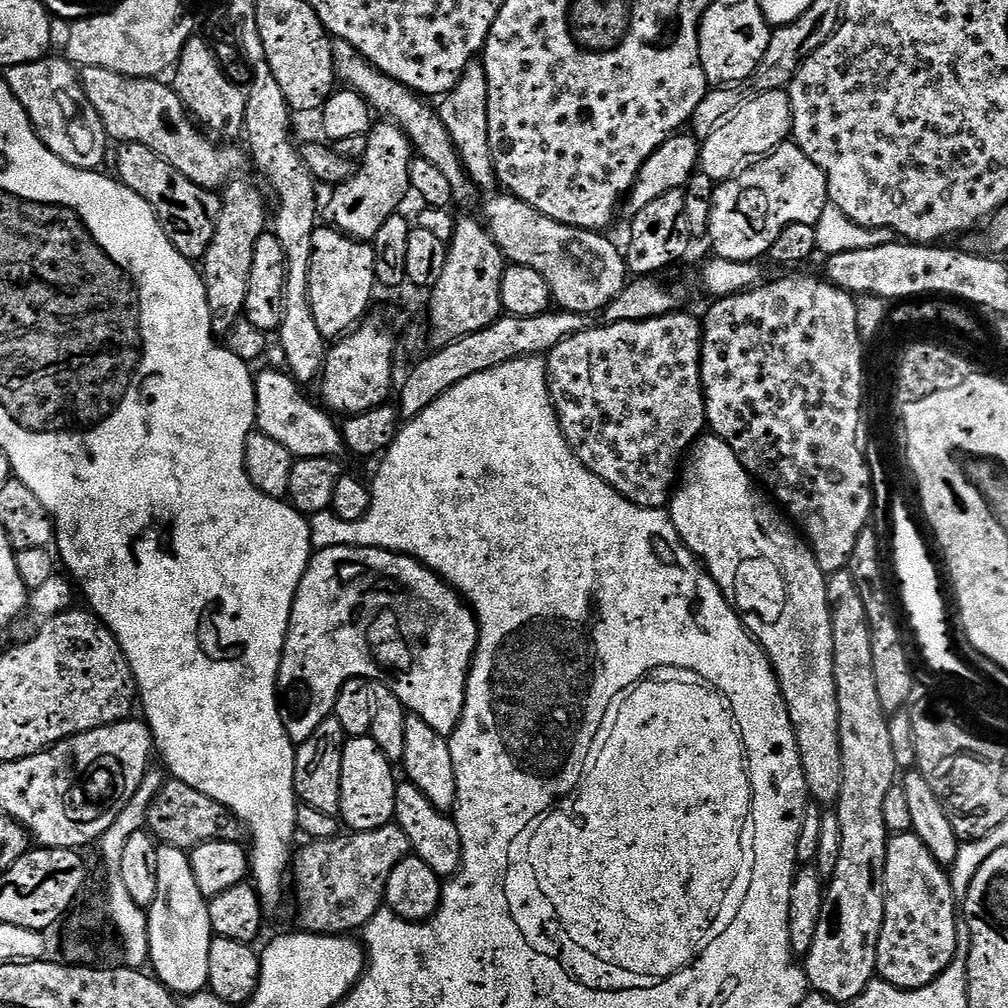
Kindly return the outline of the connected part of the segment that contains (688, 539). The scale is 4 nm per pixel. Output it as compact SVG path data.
M715 434L701 435L700 439L692 445L687 453L682 464L682 471L678 476L678 487L673 491L670 501L670 518L674 522L674 526L678 530L684 545L702 561L709 575L712 576L716 585L722 590L724 597L730 601L732 607L736 609L736 613L740 615L740 620L744 627L748 629L748 633L758 641L760 649L767 654L768 661L772 663L772 669L776 671L776 677L780 683L780 689L790 714L790 722L794 726L794 734L796 735L802 766L806 774L809 797L815 803L817 800L820 804L828 804L824 806L835 805L839 801L840 791L842 790L842 746L840 745L840 735L838 734L838 690L834 686L834 638L832 637L832 619L830 618L830 606L828 605L828 581L826 574L818 566L812 549L793 531L785 513L757 487L752 475L744 469L742 462L738 462L734 450L730 450L730 446L726 446L726 442L719 440Z

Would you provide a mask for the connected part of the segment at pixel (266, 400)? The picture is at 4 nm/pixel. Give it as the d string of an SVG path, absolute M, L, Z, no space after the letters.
M269 366L264 370L265 372L257 371L254 376L256 428L265 432L270 438L274 438L274 442L286 446L286 450L290 450L290 454L296 460L322 458L323 456L343 457L346 452L344 433L338 424L331 420L333 417L315 399L314 401L307 400L304 397L305 389L287 371Z

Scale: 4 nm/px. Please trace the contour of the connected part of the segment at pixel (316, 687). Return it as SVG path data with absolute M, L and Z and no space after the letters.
M321 548L308 561L306 574L302 574L302 582L294 594L294 606L288 623L286 642L280 659L280 669L276 679L276 706L280 709L282 726L286 726L288 737L293 744L299 746L318 730L318 726L326 717L333 715L336 710L336 699L342 686L348 680L363 678L369 682L384 684L404 703L405 709L411 715L422 718L429 726L434 726L438 734L451 737L453 730L458 726L464 709L466 686L468 685L468 671L472 669L472 659L478 646L480 628L476 625L476 616L472 609L464 603L455 588L445 584L444 579L437 572L430 571L418 560L406 556L402 552L388 552L385 548Z

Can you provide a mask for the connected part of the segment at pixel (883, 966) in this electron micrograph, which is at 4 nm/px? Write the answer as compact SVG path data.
M911 832L889 835L884 867L884 921L876 951L876 976L895 988L921 988L950 966L958 946L958 905L951 889L949 869L938 863L934 854L926 850L922 838Z

